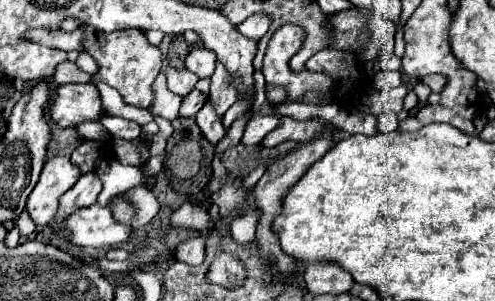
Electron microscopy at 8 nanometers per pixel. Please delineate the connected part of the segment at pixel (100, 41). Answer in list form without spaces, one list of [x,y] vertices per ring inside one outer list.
[[[86,28],[84,50],[96,60],[98,72],[92,76],[92,82],[106,82],[108,86],[116,88],[126,104],[148,108],[154,102],[154,78],[162,66],[162,54],[156,46],[152,46],[140,30],[118,30],[112,34],[102,34],[92,28]]]

